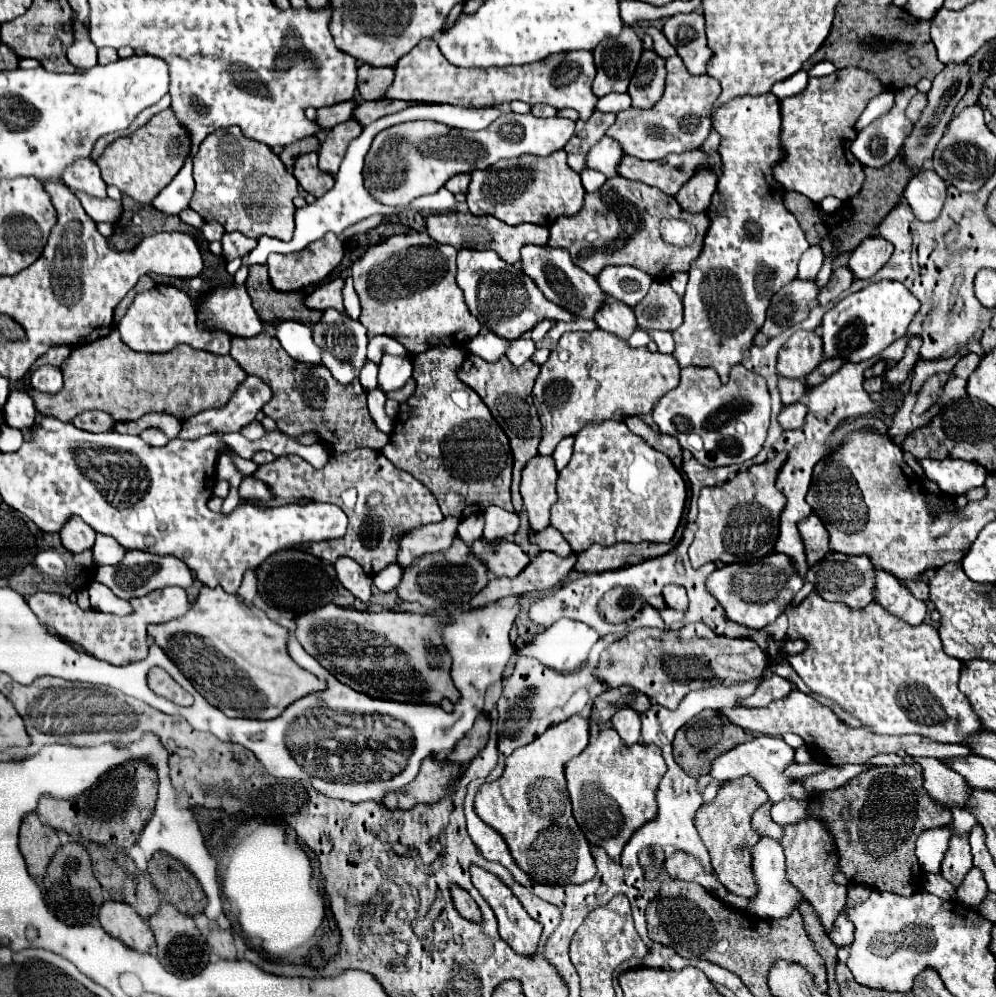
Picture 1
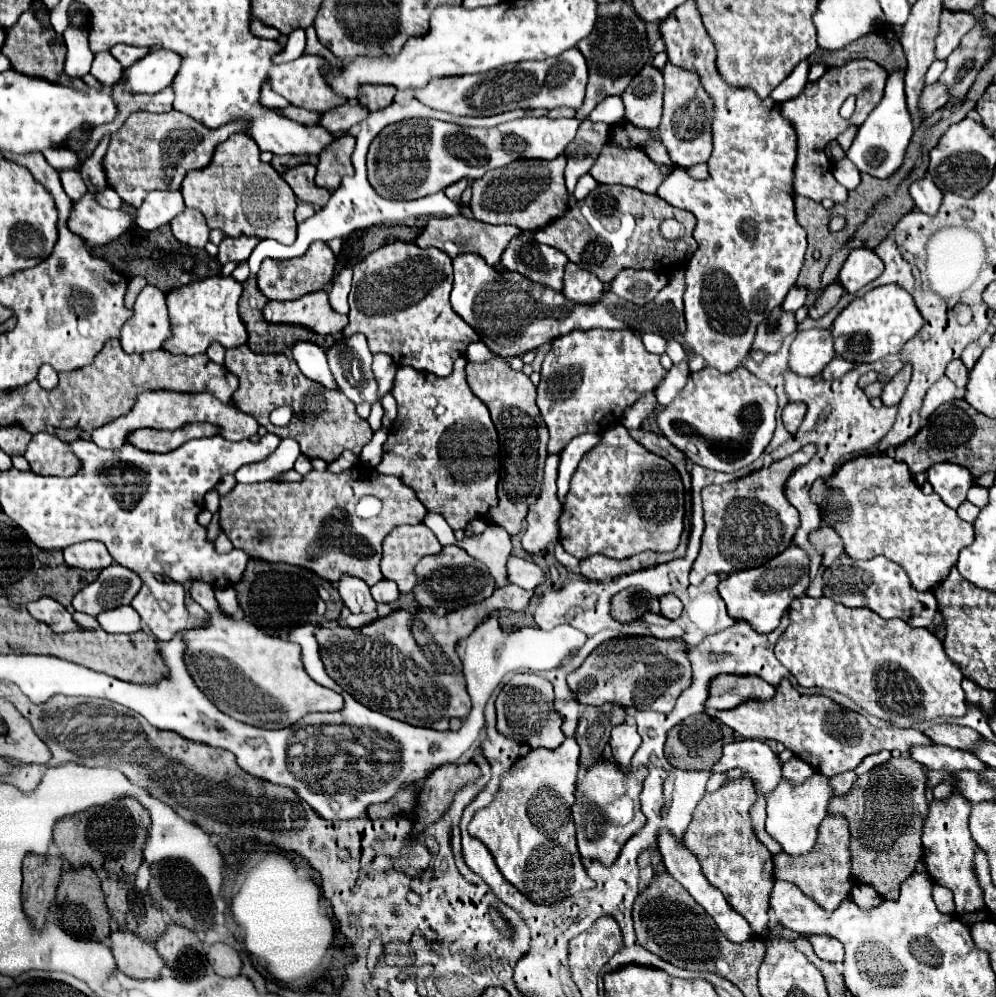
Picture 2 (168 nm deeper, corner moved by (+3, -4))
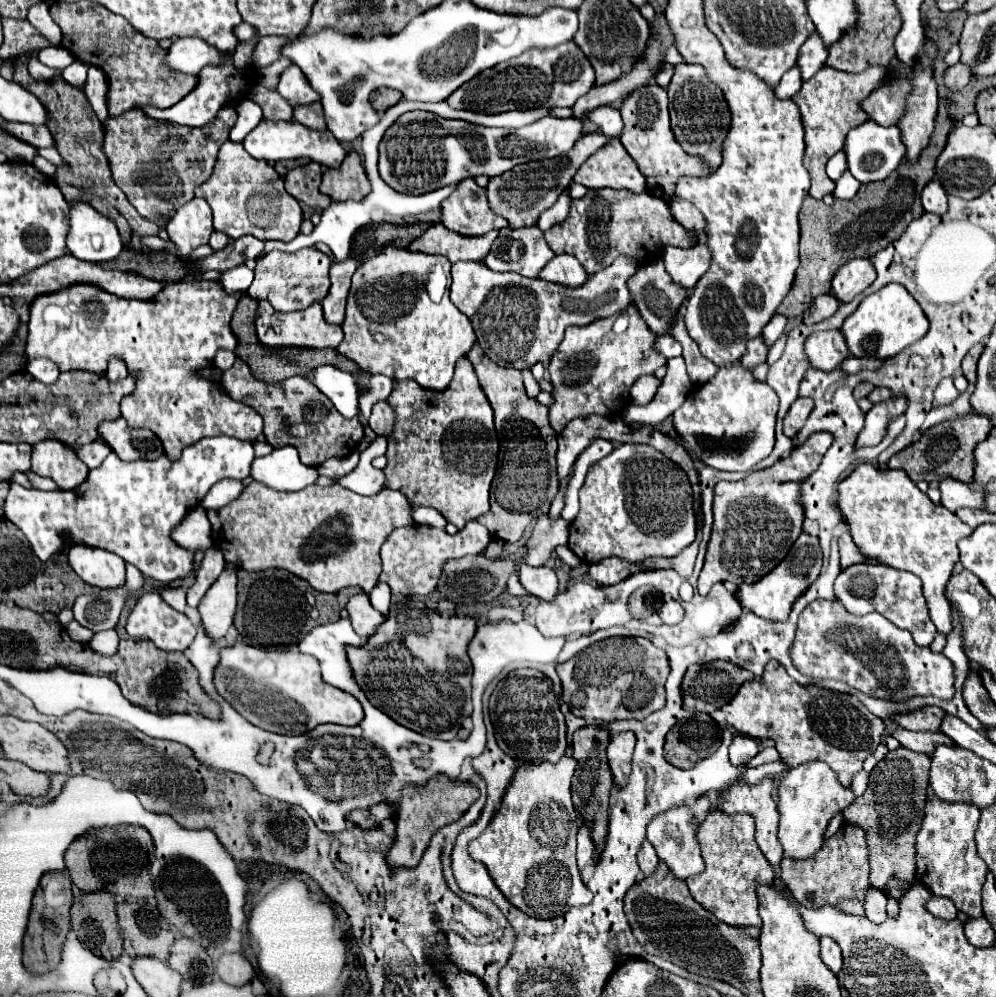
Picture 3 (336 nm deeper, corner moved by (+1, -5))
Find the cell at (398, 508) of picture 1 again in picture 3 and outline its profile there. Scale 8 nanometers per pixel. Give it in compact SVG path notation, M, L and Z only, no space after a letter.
M252 482L242 490L238 500L232 500L220 510L208 510L212 522L212 540L214 546L224 552L226 562L236 564L238 568L258 572L268 568L284 568L310 582L320 592L338 592L348 586L360 586L366 594L378 584L382 572L380 564L380 546L386 536L400 526L412 526L412 506L398 490L384 488L374 496L360 496L352 490L342 488L340 484L330 484L326 488L306 486L298 492L276 492L264 484Z

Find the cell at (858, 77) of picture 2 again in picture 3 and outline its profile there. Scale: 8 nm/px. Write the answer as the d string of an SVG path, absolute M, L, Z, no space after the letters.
M870 66L864 72L842 72L836 68L822 68L814 78L806 80L802 84L802 90L792 98L794 104L800 108L802 124L806 132L806 152L804 152L804 168L812 176L810 196L816 200L822 200L826 194L832 194L836 184L826 174L826 162L828 158L844 146L846 134L852 128L858 128L862 122L868 120L866 112L862 110L860 102L870 96L872 90L880 88L884 84L886 70L882 66Z

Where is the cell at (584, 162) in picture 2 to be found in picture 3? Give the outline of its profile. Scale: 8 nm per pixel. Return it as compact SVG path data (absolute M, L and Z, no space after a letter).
M566 190L566 192L560 196L560 200L554 204L554 208L546 210L546 212L540 216L540 220L538 220L536 226L538 226L542 232L546 232L546 230L550 230L552 226L562 224L562 222L568 218L570 204L572 204L572 198L568 196L568 190Z

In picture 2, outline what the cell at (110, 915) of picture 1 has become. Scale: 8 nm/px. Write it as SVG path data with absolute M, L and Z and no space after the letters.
M114 931L110 935L112 953L118 969L134 979L158 979L164 969L164 961L152 943L140 941L130 931Z

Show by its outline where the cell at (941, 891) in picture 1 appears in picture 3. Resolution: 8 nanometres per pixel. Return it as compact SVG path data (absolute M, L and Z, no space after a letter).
M938 896L932 898L932 900L926 904L926 908L928 908L928 912L932 912L934 916L938 916L938 918L942 918L942 920L954 920L956 914L958 914L958 910L956 910L956 906L954 906L952 900L938 898Z

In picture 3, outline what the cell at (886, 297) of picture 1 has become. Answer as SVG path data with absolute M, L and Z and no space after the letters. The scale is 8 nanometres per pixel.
M886 284L878 292L866 296L854 314L850 314L840 328L848 350L856 358L876 358L886 360L896 356L900 350L920 340L928 332L928 318L920 304L910 296L902 284Z

